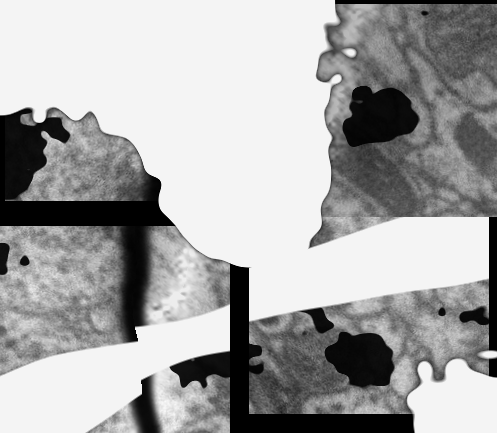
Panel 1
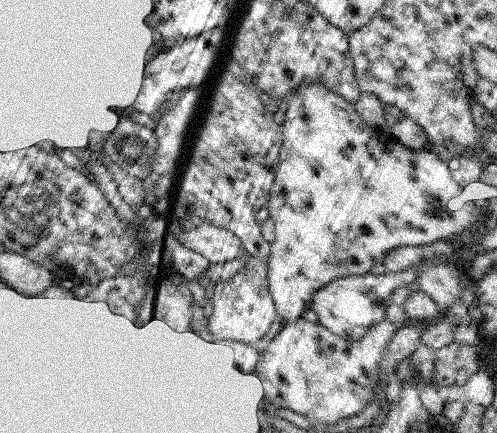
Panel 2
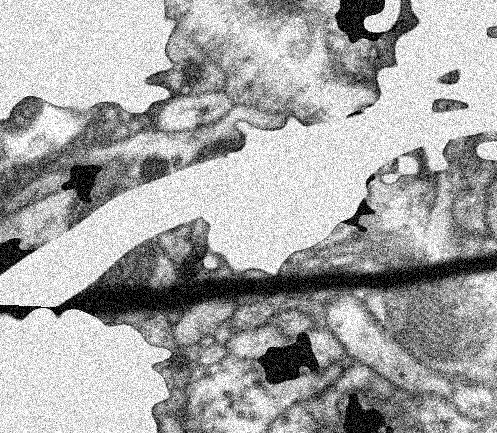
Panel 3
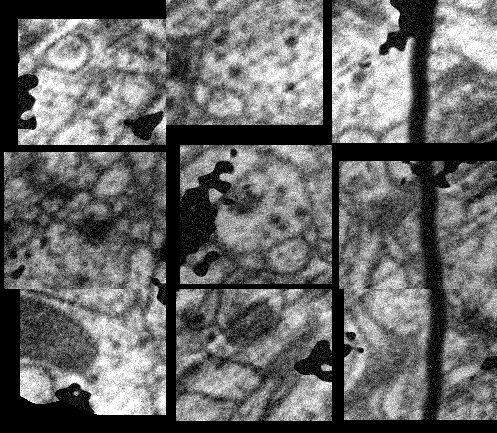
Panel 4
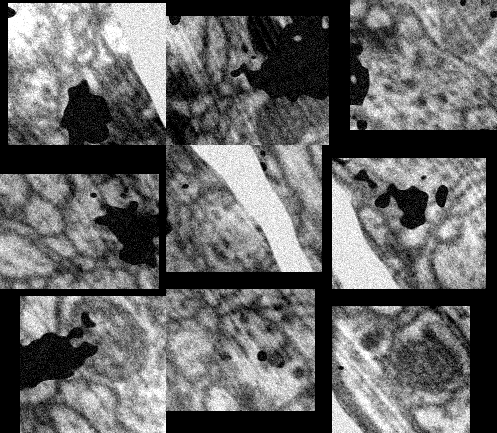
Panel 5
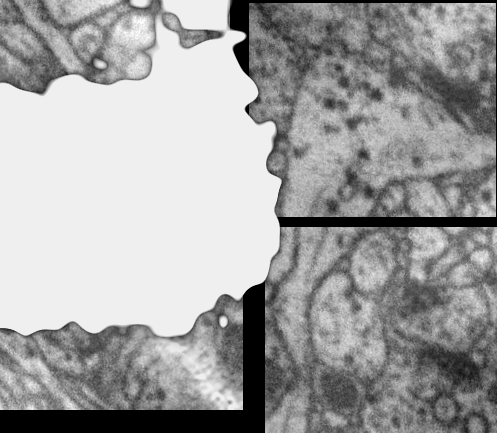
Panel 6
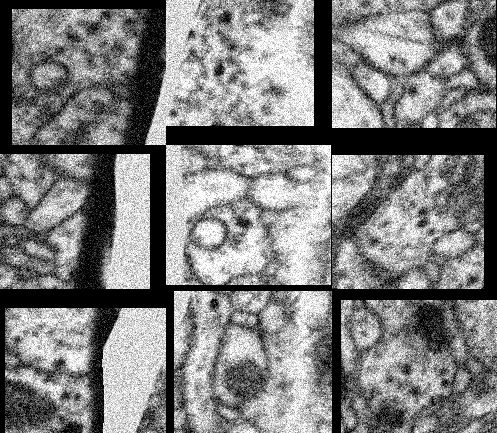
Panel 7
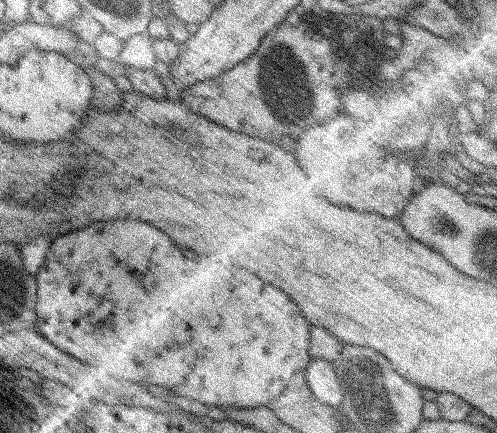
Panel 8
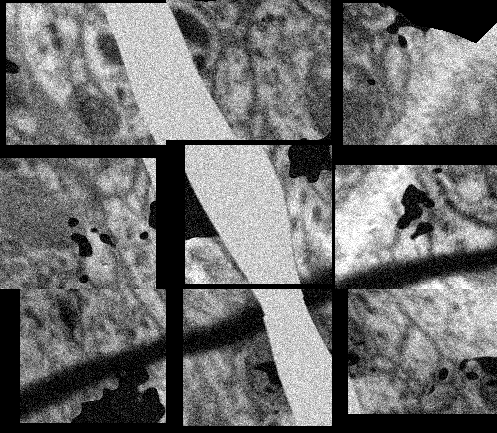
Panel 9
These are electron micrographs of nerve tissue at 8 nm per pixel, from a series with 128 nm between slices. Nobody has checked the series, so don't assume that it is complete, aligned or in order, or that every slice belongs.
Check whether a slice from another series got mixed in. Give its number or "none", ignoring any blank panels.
8

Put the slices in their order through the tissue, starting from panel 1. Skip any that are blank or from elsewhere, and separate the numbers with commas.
1, 9, 3, 5, 4, 7, 6, 2

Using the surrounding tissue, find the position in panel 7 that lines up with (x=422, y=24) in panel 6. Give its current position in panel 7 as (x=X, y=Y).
(x=83, y=35)

